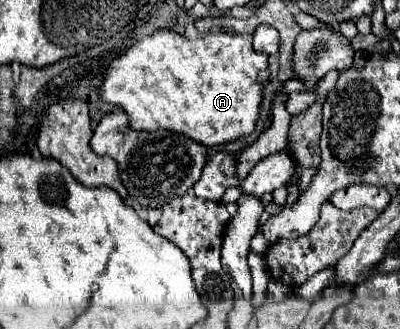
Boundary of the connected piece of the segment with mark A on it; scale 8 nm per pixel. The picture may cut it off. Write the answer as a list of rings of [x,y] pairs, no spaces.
[[[159,29],[109,63],[105,83],[99,85],[99,97],[121,107],[135,131],[155,131],[155,127],[163,127],[167,131],[183,133],[207,147],[217,147],[255,131],[255,121],[259,119],[261,85],[267,79],[267,55],[253,51],[249,33],[229,35],[225,31],[211,31],[203,37],[187,39],[173,29]]]

